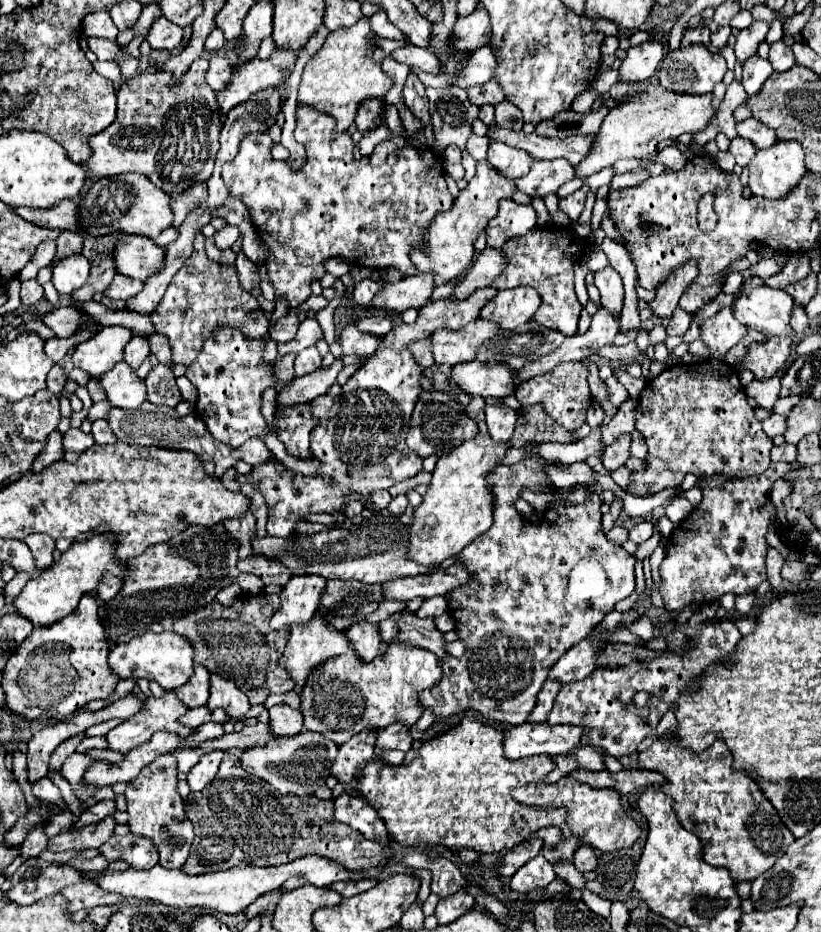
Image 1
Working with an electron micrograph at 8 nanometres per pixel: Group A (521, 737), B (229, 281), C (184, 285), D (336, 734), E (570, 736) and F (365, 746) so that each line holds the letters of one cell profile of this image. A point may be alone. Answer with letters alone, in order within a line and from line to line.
A E
B C
D
F

